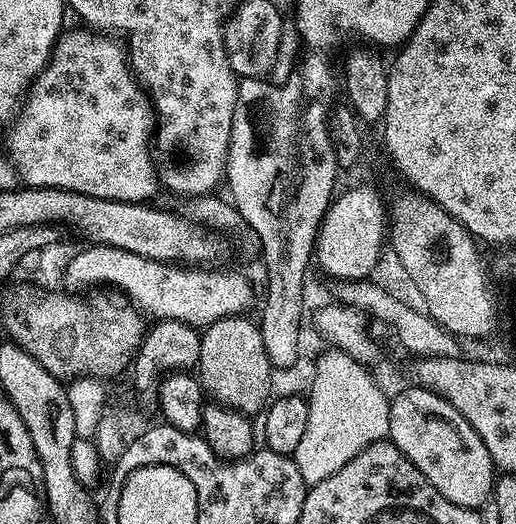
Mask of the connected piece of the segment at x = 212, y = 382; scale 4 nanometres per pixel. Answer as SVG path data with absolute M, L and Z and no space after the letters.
M233 314L204 327L196 369L202 387L212 399L241 414L257 416L270 401L275 368L269 363L267 348L263 348L260 325L247 317Z

